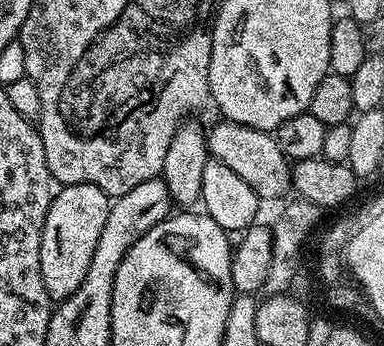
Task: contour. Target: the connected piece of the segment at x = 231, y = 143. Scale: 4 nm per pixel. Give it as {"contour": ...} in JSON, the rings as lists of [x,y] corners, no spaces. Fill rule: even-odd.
{"contour":[[[218,121],[214,128],[209,128],[208,142],[211,156],[228,165],[228,169],[232,169],[232,173],[239,175],[243,181],[248,181],[259,200],[278,199],[286,190],[291,190],[291,160],[280,153],[280,145],[276,145],[271,132],[241,127],[240,124],[229,121]]]}

